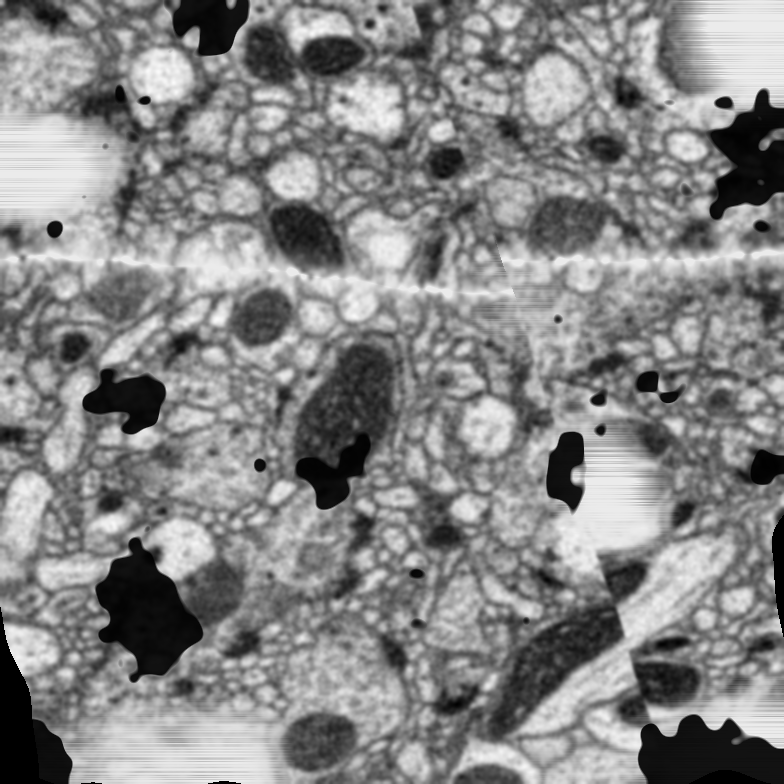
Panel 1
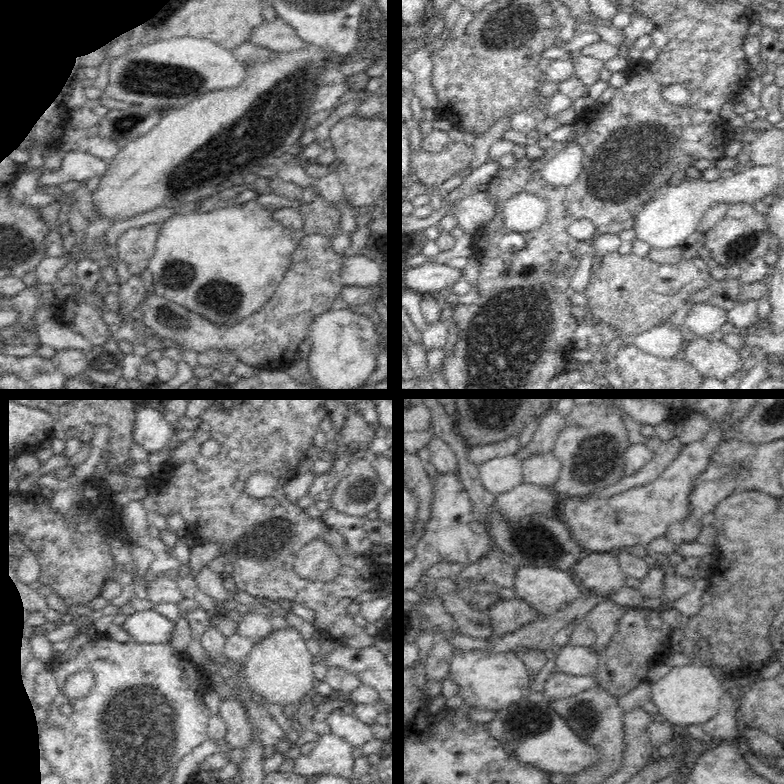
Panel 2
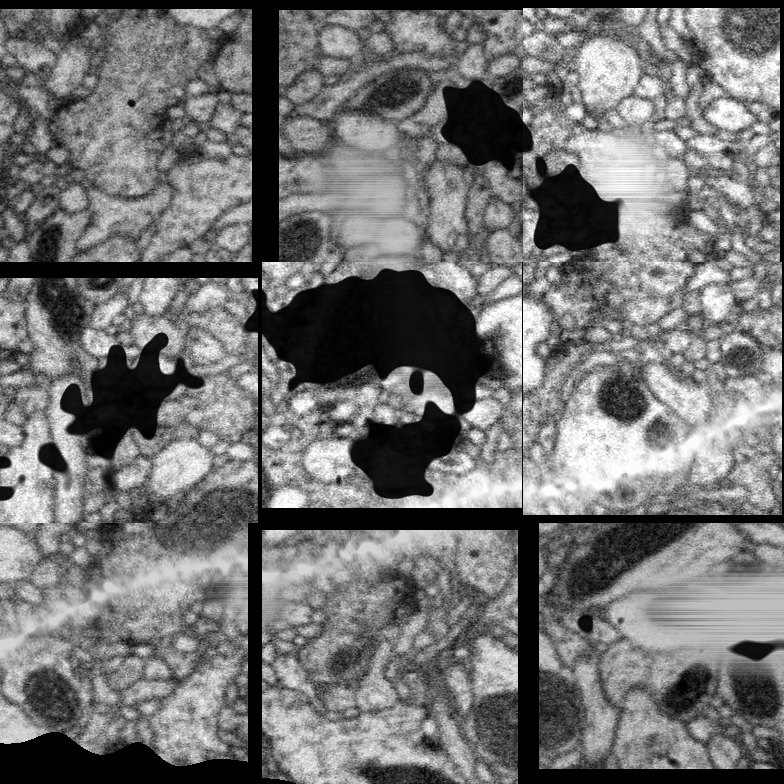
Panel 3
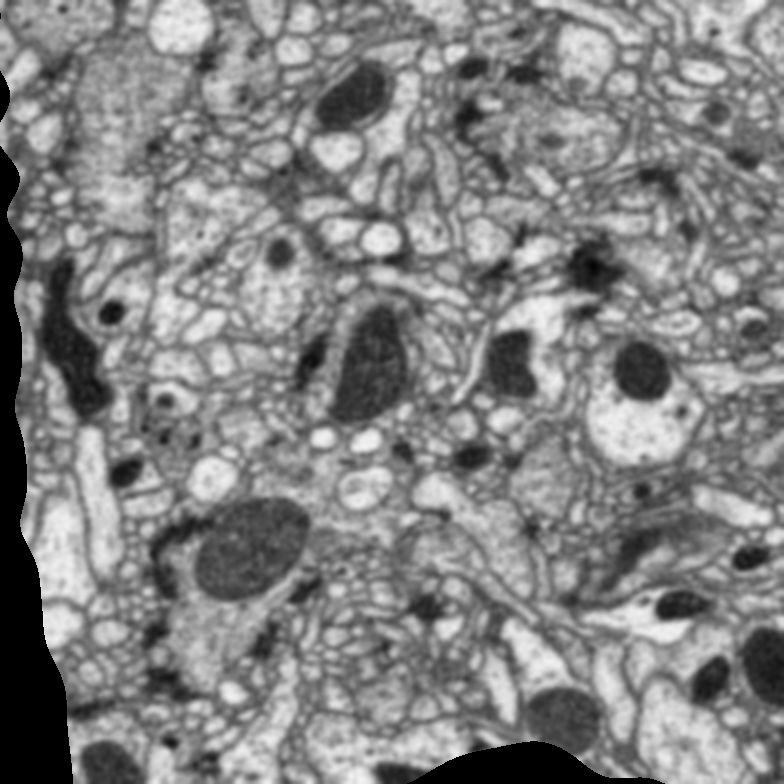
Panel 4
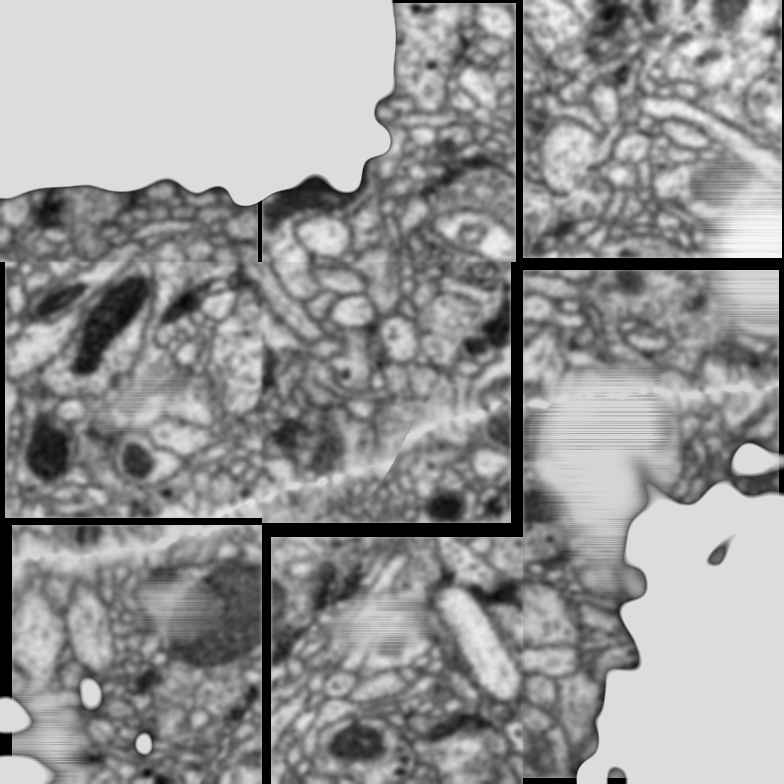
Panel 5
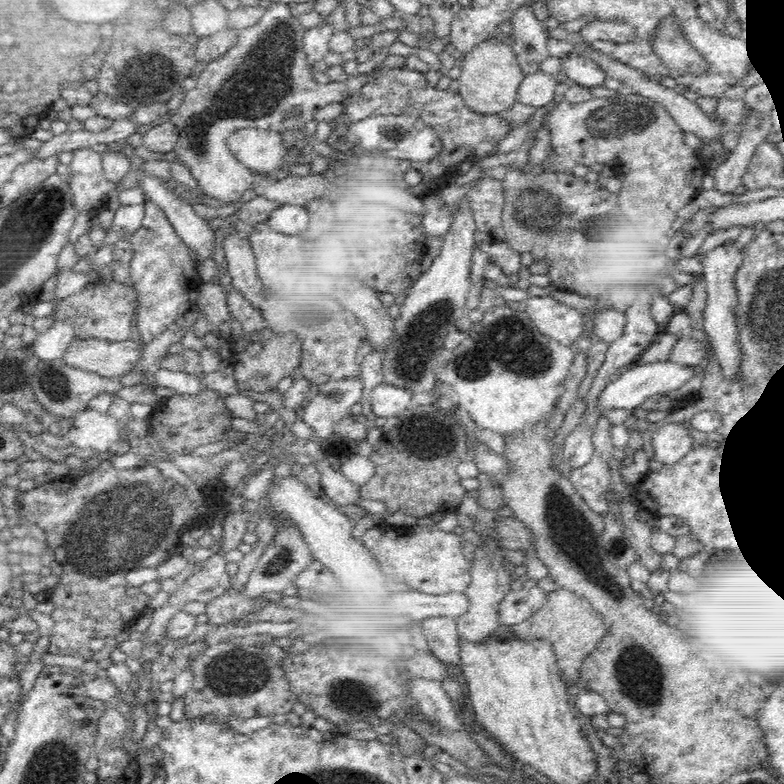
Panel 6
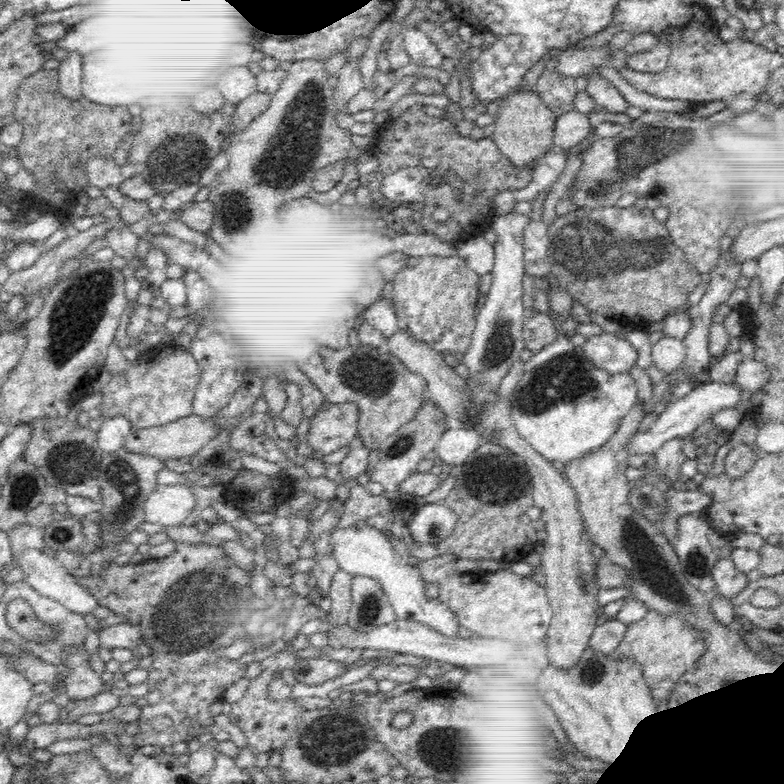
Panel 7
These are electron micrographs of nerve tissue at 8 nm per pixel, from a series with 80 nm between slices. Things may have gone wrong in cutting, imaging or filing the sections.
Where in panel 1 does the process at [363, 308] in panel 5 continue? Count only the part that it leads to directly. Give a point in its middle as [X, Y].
[358, 306]

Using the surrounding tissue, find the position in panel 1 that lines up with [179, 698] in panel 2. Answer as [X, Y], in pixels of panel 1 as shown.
[654, 69]

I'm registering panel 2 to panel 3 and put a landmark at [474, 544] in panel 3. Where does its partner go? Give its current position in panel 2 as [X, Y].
[373, 156]

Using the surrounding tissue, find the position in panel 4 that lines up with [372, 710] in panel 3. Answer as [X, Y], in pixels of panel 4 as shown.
[420, 723]

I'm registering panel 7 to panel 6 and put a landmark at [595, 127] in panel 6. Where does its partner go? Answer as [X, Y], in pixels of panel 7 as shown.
[633, 157]

